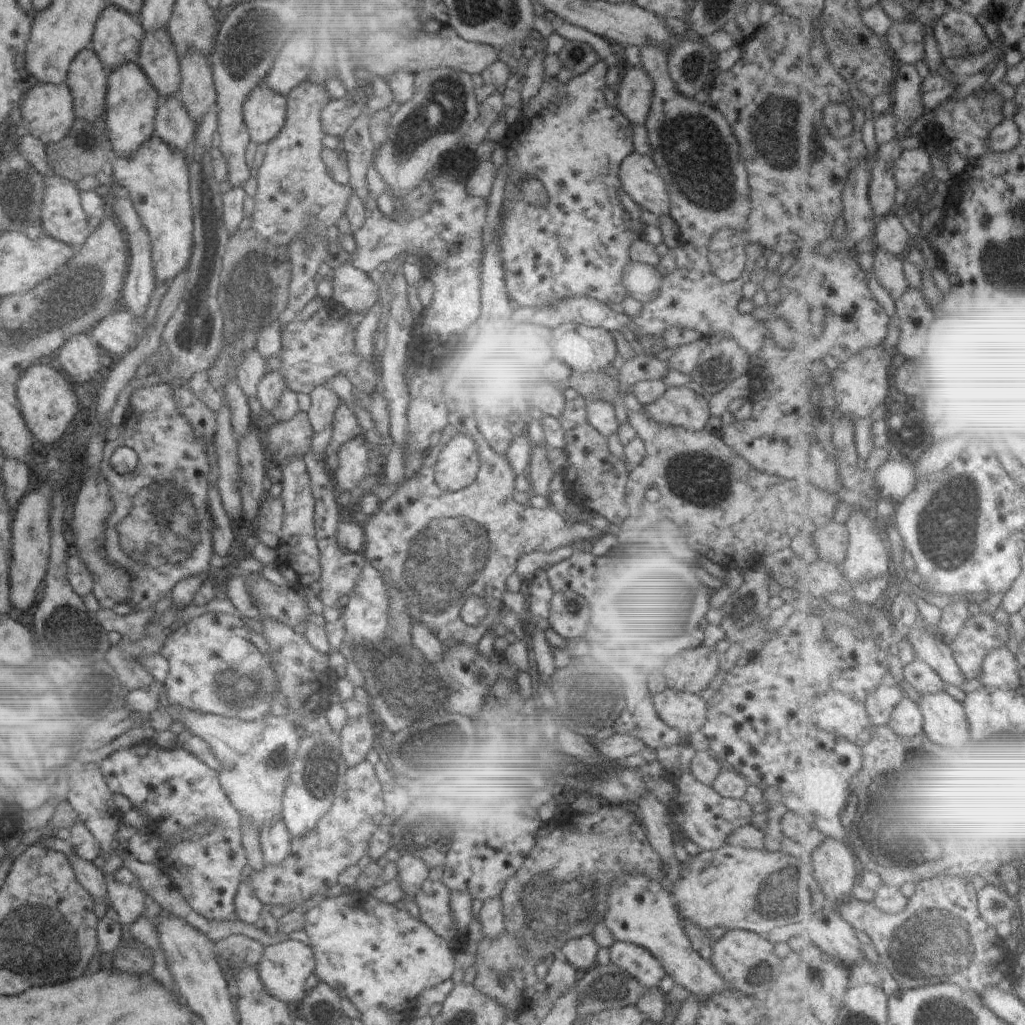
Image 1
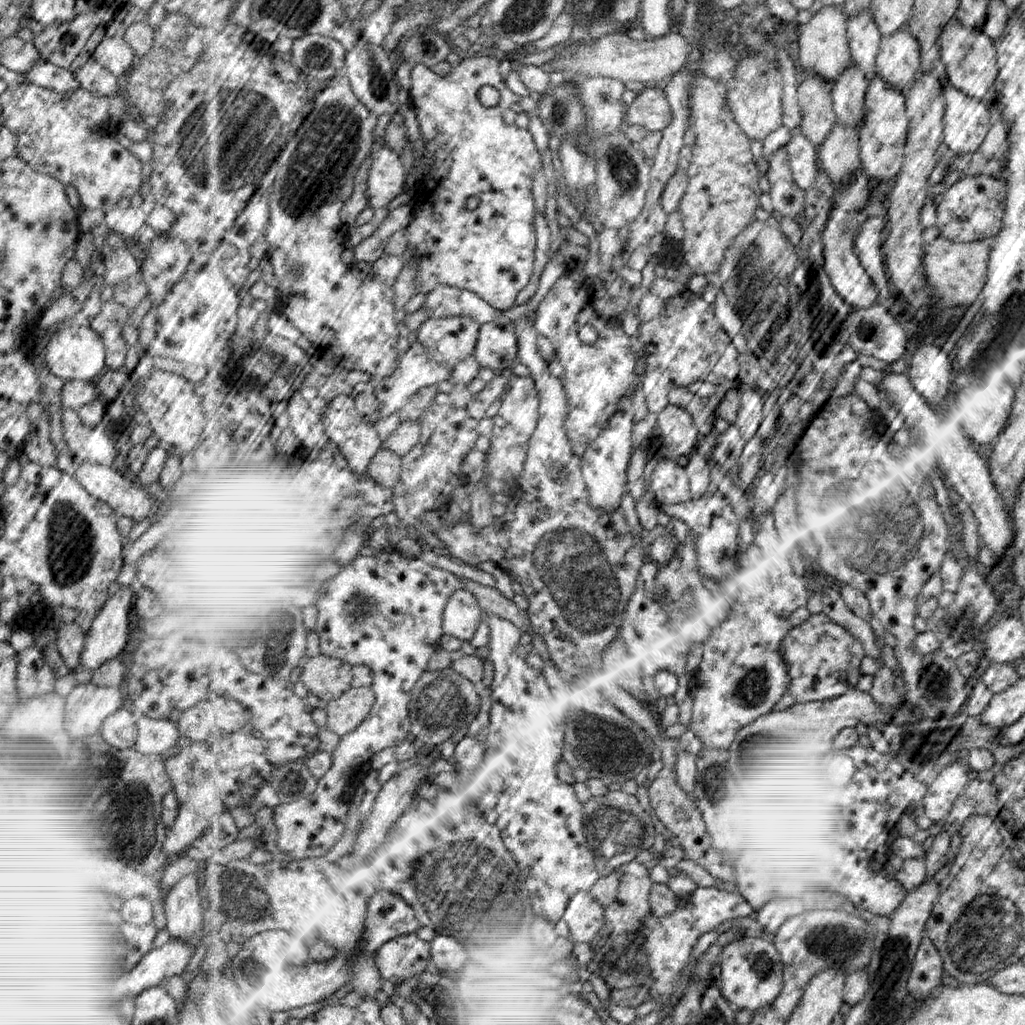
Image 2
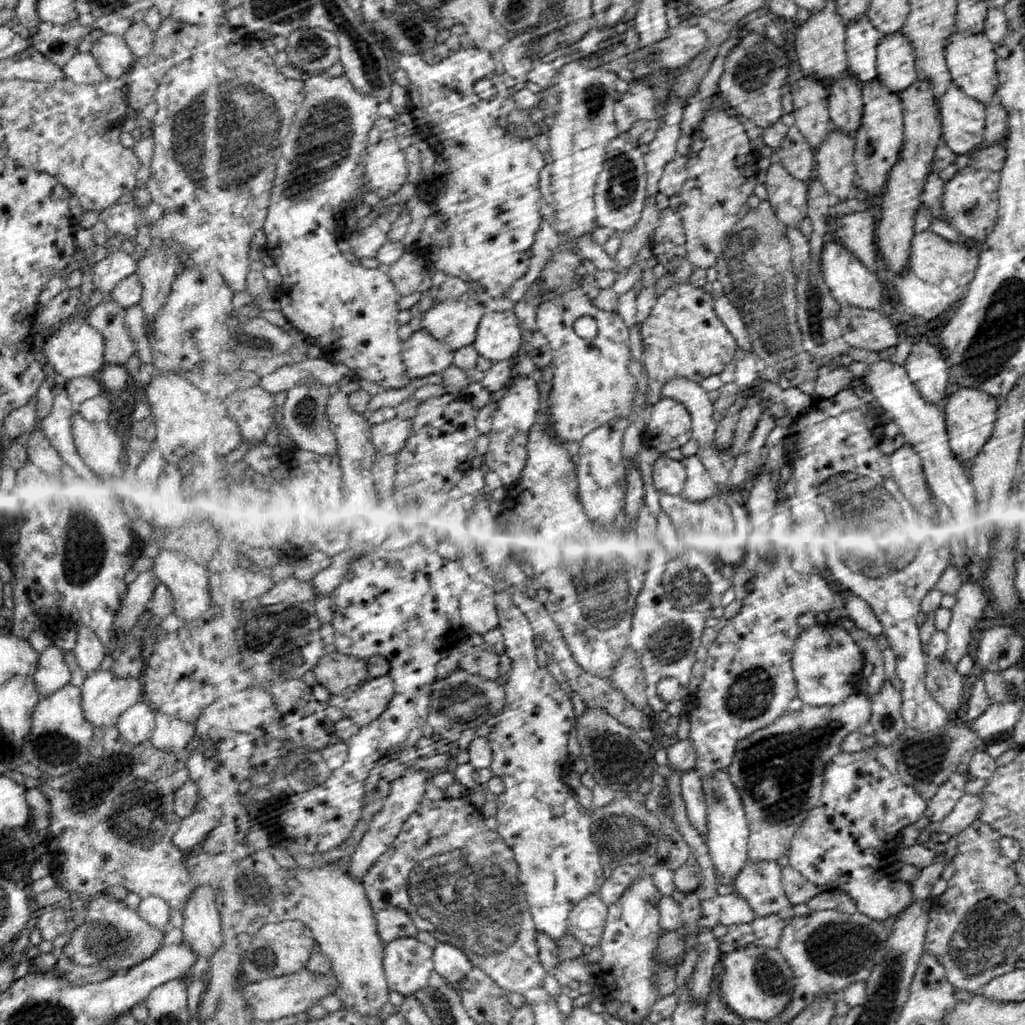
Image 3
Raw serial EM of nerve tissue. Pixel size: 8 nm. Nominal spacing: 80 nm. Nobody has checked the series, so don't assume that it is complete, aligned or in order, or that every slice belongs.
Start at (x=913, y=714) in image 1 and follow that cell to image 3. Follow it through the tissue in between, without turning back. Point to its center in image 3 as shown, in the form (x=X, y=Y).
(x=137, y=723)

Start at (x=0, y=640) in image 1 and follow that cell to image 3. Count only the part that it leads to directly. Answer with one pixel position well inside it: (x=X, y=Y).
(x=1001, y=648)

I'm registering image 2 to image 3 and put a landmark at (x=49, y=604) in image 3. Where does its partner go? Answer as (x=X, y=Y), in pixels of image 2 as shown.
(x=35, y=609)

